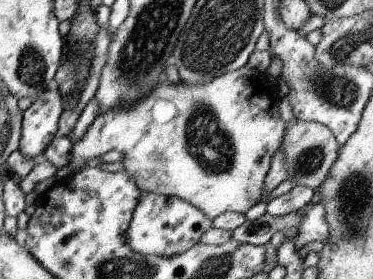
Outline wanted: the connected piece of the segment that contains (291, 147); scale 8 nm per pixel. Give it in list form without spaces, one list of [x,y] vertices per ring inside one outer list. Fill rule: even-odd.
[[[295,120],[287,124],[285,137],[278,151],[285,164],[287,181],[293,185],[317,190],[328,176],[330,167],[338,156],[339,145],[333,132],[321,122],[302,122]]]

